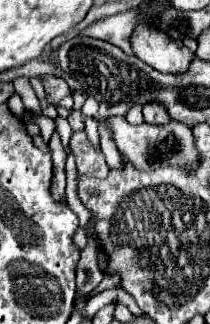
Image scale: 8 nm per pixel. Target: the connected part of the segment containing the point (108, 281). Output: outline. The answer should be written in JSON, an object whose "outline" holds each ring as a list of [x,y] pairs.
{"outline":[[[117,274],[104,276],[102,282],[90,294],[87,295],[87,298],[89,299],[90,296],[93,296],[99,291],[114,288],[114,287],[120,287],[120,281],[121,279]]]}

